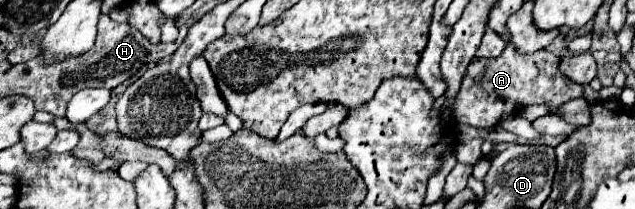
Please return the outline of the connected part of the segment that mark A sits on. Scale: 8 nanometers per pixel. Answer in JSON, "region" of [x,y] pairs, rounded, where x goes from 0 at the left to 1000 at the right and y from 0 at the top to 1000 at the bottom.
{"region":[[[795,225],[792,263],[783,282],[745,282],[735,321],[732,388],[717,474],[717,569],[720,589],[735,589],[745,608],[776,608],[786,589],[789,541],[811,541],[814,502],[861,502],[883,512],[899,474],[918,464],[918,407],[893,378],[880,330],[880,273],[865,244],[849,244],[836,263],[820,263]]]}

